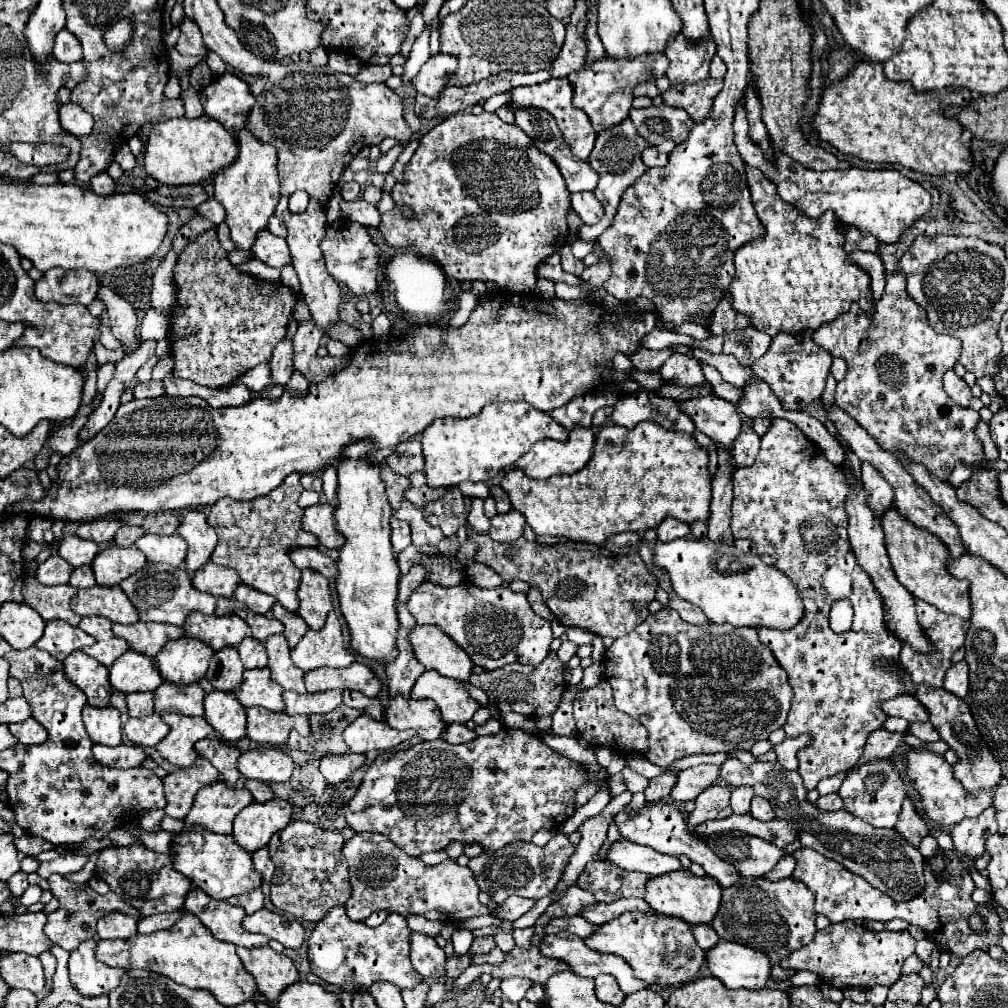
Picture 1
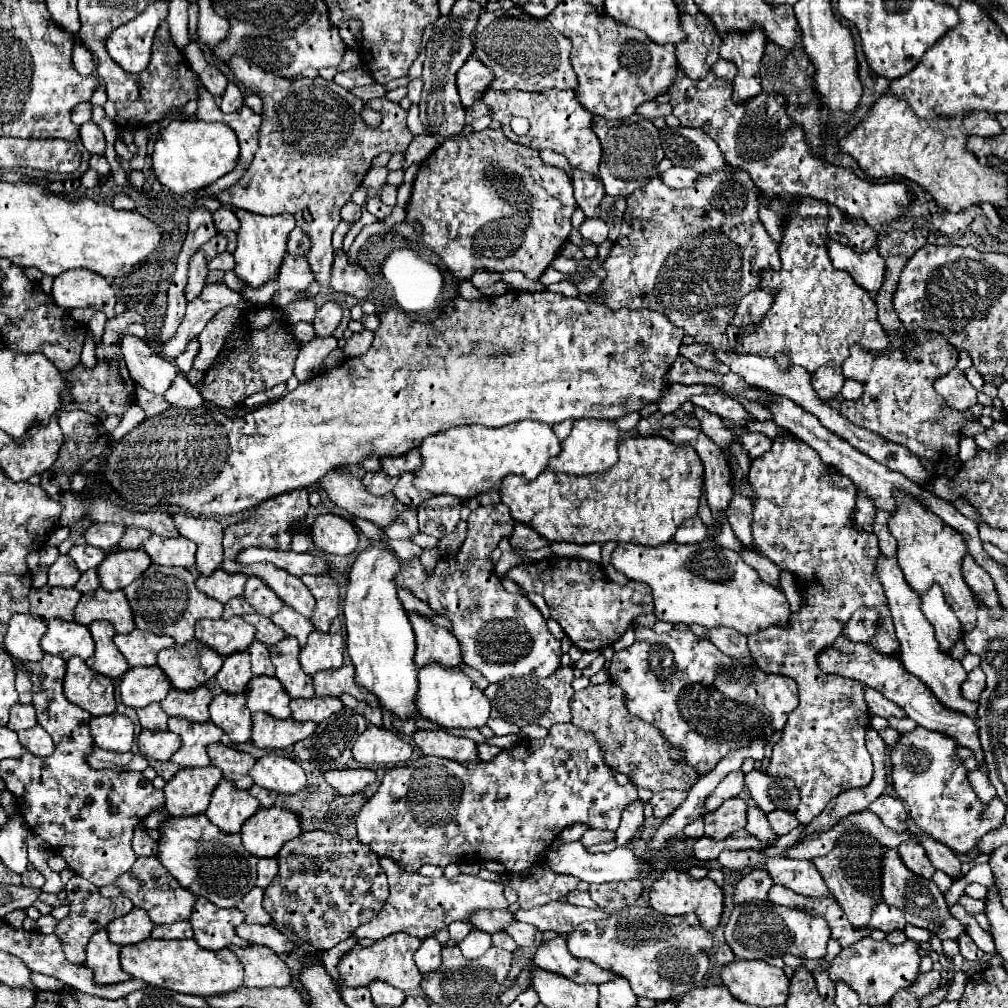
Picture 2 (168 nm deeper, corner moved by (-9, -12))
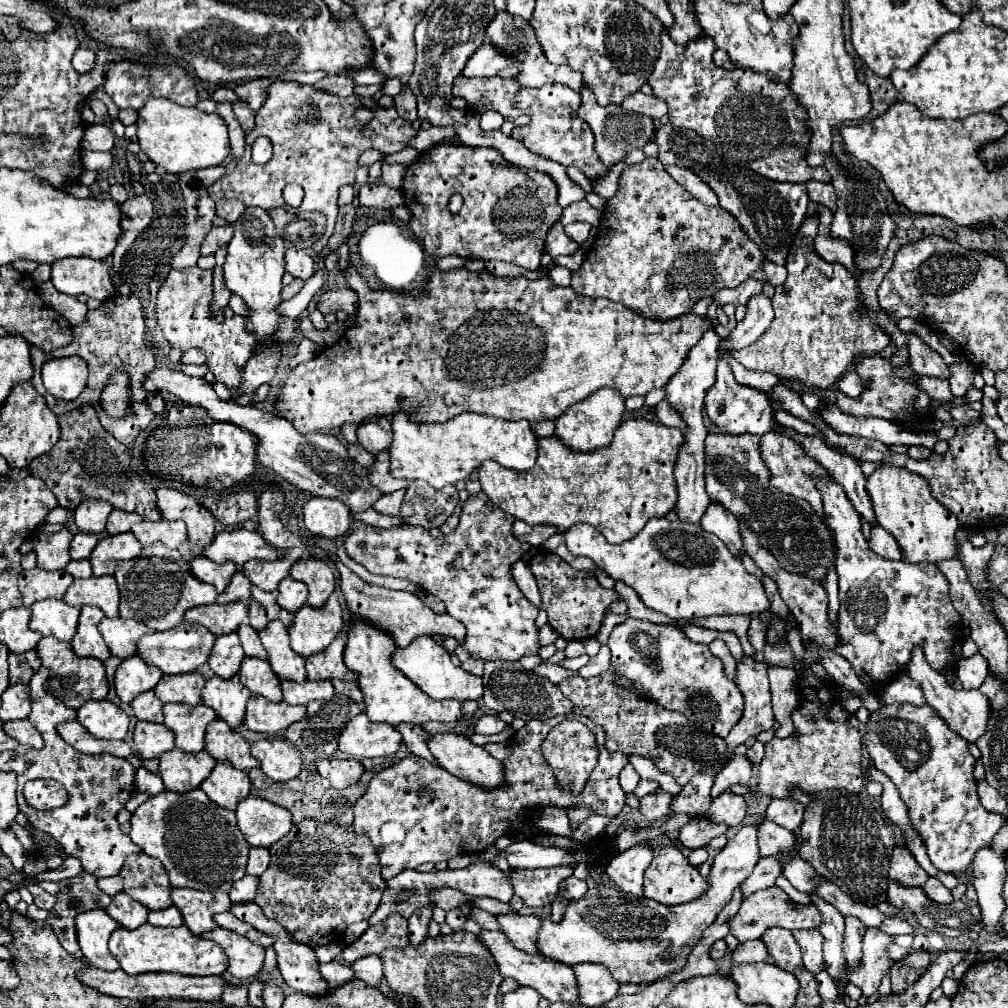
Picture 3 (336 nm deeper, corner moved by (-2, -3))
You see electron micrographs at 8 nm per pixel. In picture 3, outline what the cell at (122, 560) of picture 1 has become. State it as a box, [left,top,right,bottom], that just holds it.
[90,532,142,576]

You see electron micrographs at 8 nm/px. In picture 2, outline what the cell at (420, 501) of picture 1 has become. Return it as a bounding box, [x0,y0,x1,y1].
[395,473,433,507]

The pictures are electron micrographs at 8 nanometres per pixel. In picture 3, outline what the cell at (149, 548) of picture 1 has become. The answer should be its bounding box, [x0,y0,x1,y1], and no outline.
[132,520,186,548]

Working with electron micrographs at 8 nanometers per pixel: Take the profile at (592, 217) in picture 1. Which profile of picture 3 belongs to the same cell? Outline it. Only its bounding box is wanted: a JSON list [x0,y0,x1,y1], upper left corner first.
[566,222,590,246]

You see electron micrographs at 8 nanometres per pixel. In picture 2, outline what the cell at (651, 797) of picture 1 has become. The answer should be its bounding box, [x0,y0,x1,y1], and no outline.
[651,791,687,819]

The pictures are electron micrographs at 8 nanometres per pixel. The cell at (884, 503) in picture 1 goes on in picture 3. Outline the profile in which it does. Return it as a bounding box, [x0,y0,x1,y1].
[868,526,902,560]

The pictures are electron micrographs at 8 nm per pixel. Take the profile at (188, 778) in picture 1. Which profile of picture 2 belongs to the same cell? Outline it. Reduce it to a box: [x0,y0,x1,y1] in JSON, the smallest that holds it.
[163,765,221,817]

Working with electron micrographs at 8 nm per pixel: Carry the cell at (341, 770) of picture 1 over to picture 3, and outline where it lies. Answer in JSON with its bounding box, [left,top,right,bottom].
[316,758,364,790]

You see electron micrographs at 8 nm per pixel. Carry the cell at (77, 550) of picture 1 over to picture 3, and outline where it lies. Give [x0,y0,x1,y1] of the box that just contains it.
[70,532,98,560]

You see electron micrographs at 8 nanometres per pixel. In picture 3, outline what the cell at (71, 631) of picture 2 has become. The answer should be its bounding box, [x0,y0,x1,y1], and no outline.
[30,598,80,640]

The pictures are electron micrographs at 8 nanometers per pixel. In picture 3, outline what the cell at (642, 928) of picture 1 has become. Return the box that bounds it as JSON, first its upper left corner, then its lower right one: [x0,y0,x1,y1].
[536,826,760,984]

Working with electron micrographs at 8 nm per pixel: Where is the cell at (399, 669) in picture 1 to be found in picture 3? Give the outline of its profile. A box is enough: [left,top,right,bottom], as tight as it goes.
[396,724,438,764]

